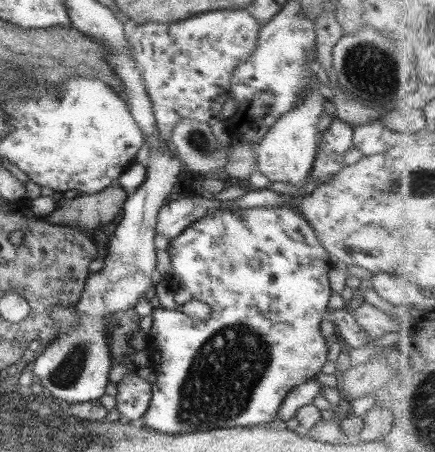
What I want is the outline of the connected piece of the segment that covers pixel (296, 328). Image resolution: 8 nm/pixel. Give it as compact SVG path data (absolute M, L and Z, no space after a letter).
M284 202L279 206L272 207L255 207L248 209L233 209L233 210L214 210L196 221L193 221L188 227L185 227L174 239L168 240L168 247L166 253L168 254L170 265L172 267L172 272L170 277L167 279L168 289L174 294L175 307L182 305L190 300L198 300L205 303L210 307L210 315L206 321L196 321L195 319L190 319L187 315L184 315L181 311L176 308L172 310L156 309L151 313L151 326L148 329L149 333L149 344L147 348L147 358L150 361L150 366L155 373L156 381L151 385L151 398L149 401L149 406L147 407L144 417L144 425L151 430L158 433L168 434L168 433L190 433L190 431L210 431L220 429L220 428L230 428L230 427L252 427L261 426L271 421L278 419L277 413L279 412L279 407L281 406L282 400L286 397L288 391L290 391L294 386L300 385L301 383L306 383L306 381L313 379L314 375L320 373L319 369L321 365L326 361L327 354L327 344L326 339L320 335L320 325L323 320L323 315L327 312L327 301L331 295L331 290L329 289L329 281L327 278L327 273L330 271L333 260L330 259L325 247L316 239L316 234L312 229L312 226L299 214L299 211L290 204Z

